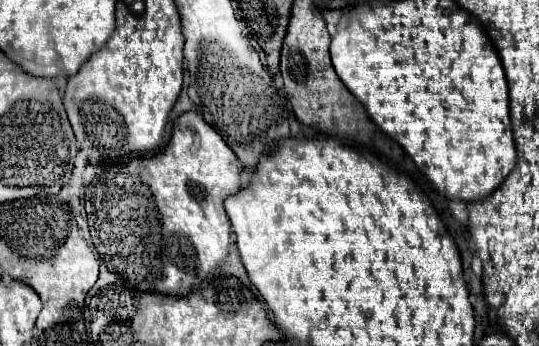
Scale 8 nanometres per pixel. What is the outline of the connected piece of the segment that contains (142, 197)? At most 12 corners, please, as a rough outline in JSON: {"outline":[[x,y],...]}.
{"outline":[[196,111],[84,191],[134,287],[186,295],[230,245],[238,157]]}

